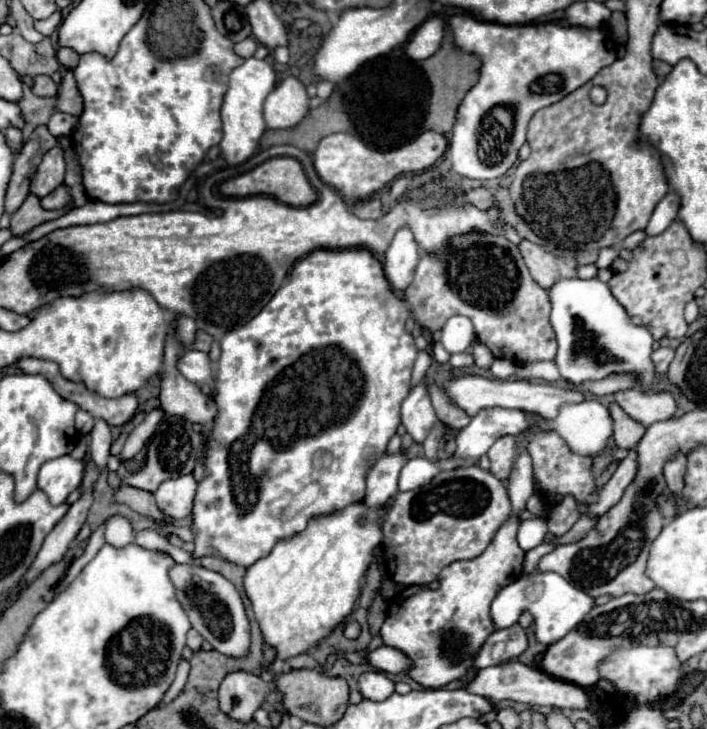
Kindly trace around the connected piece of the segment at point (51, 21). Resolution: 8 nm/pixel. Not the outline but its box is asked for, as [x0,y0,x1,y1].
[35,8,61,36]

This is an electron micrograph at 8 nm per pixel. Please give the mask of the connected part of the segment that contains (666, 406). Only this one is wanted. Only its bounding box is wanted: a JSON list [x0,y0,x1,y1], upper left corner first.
[615,390,677,426]

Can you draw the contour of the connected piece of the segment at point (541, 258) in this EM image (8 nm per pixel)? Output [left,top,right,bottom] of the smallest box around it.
[519,240,575,288]

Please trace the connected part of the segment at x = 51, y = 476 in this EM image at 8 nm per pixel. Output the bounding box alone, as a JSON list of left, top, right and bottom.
[37,454,85,504]

